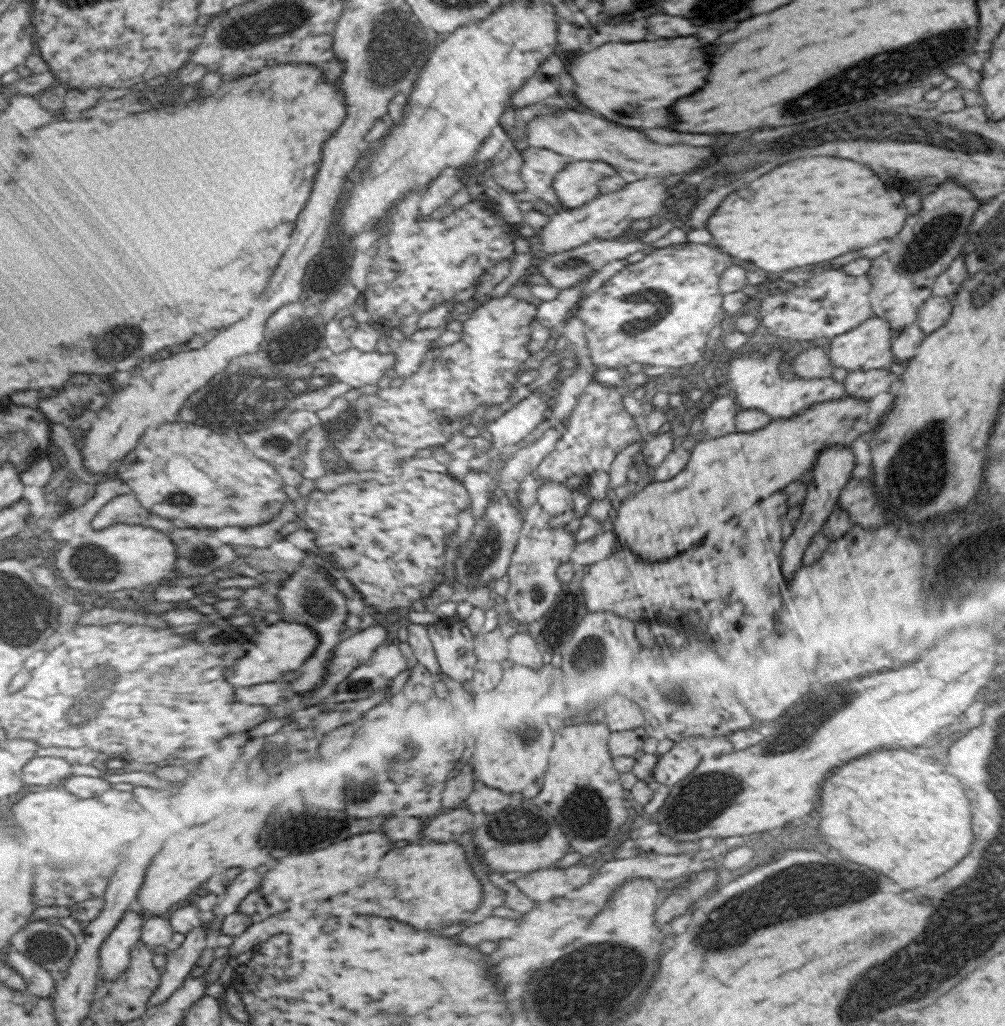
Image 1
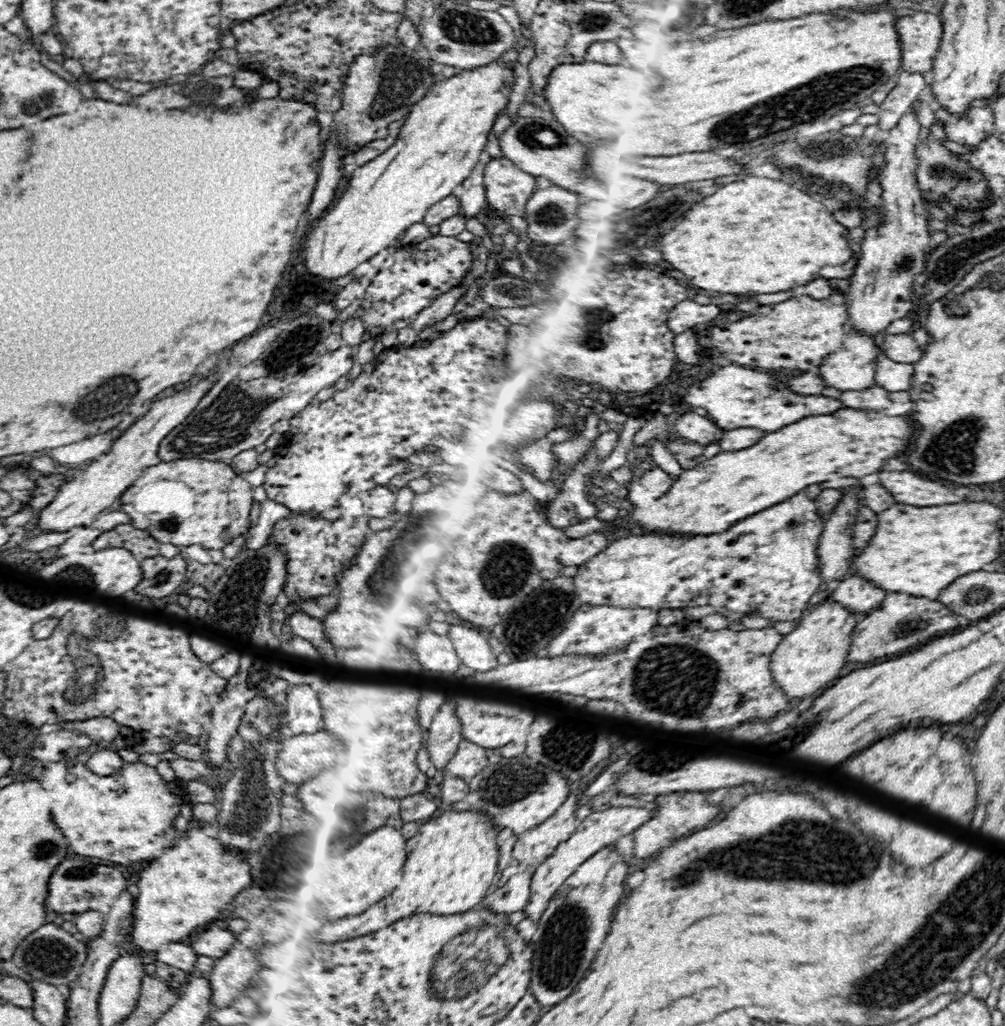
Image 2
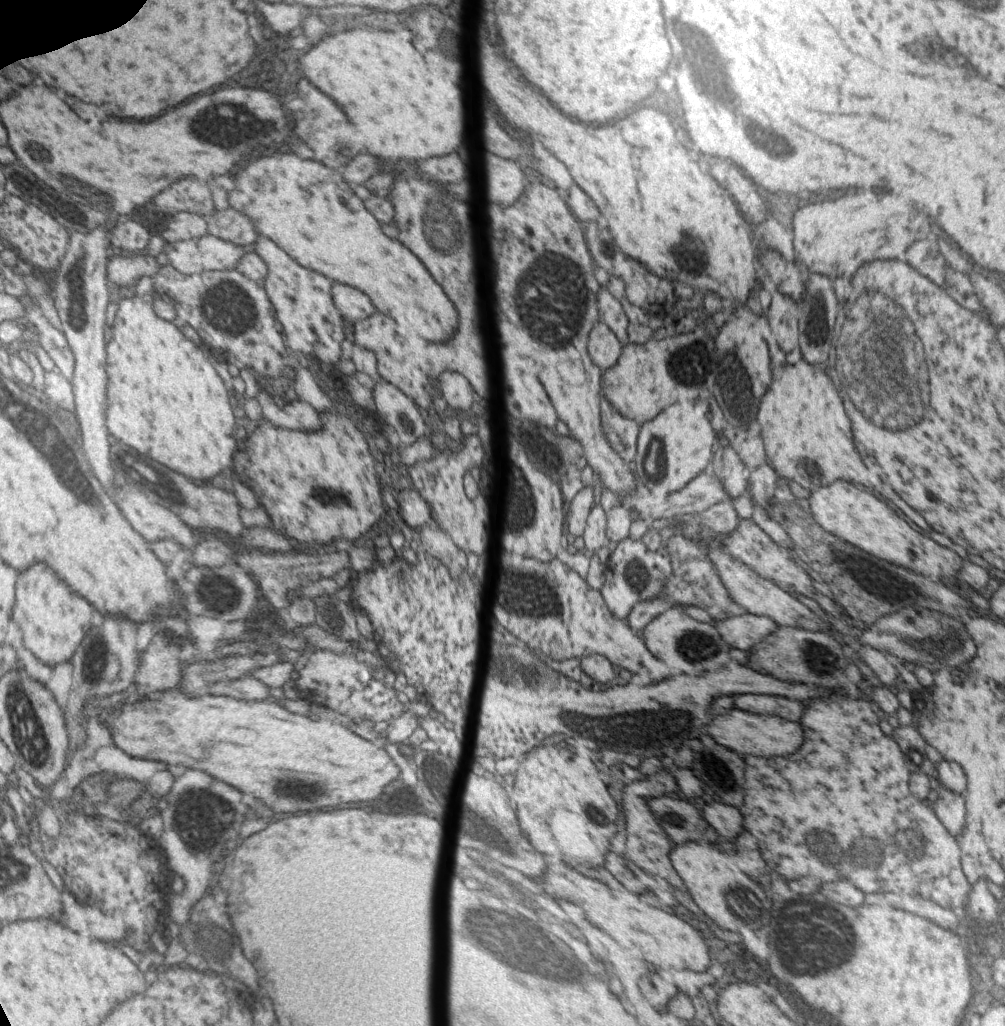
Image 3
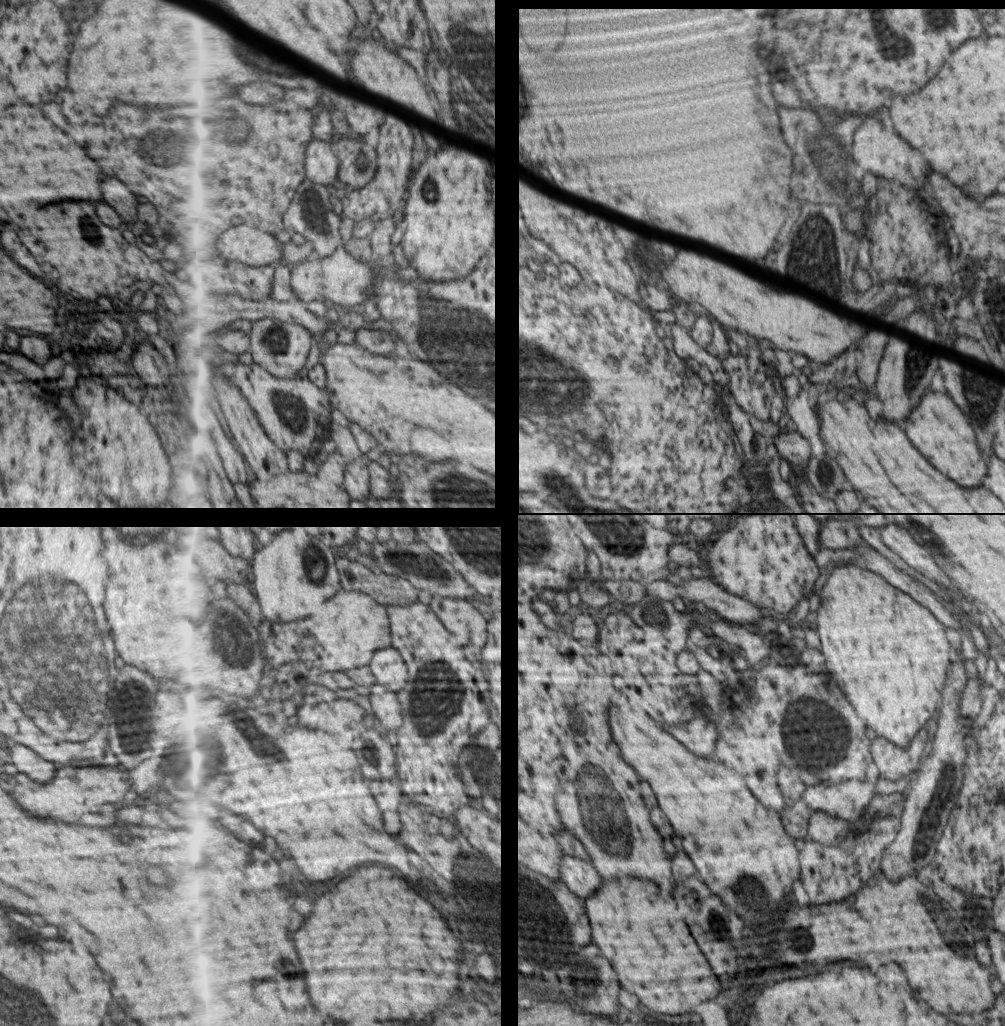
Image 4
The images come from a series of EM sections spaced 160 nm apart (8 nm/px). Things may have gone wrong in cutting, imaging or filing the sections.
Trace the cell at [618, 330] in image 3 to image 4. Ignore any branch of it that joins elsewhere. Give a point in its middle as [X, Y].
[385, 703]

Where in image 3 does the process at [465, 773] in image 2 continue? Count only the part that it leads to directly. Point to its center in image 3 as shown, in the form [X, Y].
[725, 463]

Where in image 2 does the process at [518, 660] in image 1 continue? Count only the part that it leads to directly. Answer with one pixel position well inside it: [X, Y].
[474, 650]

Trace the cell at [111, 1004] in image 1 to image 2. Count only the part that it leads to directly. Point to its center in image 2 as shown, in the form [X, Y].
[158, 995]

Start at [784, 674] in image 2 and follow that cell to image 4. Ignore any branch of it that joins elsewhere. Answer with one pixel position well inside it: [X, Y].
[487, 835]

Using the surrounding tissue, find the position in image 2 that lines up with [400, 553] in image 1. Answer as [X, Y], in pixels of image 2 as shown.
[323, 567]

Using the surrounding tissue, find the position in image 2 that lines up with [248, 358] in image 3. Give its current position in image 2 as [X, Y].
[737, 322]

